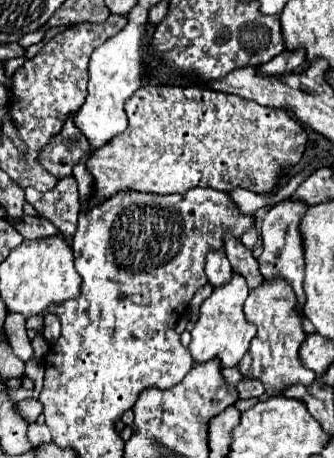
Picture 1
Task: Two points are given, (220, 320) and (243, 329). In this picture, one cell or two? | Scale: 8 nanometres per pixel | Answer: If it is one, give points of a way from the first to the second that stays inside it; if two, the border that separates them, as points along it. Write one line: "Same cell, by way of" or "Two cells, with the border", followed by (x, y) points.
Same cell, by way of (221, 321)

